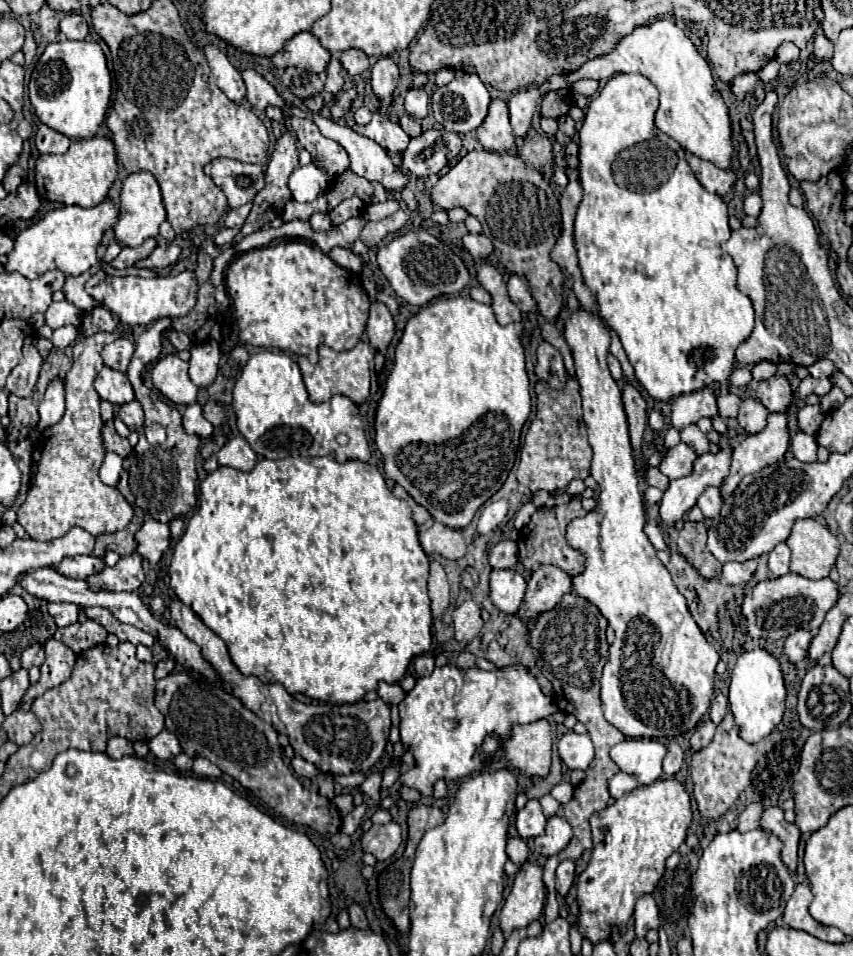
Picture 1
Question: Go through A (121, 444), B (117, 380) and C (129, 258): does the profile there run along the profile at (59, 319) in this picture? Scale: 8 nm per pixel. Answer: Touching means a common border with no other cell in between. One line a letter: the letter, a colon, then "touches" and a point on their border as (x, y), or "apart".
A: apart
B: apart
C: apart

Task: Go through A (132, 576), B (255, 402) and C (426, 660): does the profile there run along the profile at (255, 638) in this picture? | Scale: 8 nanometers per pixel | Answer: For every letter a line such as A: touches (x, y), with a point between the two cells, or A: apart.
A: apart
B: touches (315, 456)
C: touches (417, 656)

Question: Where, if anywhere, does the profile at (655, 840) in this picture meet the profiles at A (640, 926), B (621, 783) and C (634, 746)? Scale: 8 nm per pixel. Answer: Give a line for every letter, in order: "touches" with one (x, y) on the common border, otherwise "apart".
A: touches (638, 899)
B: touches (627, 792)
C: touches (651, 783)

